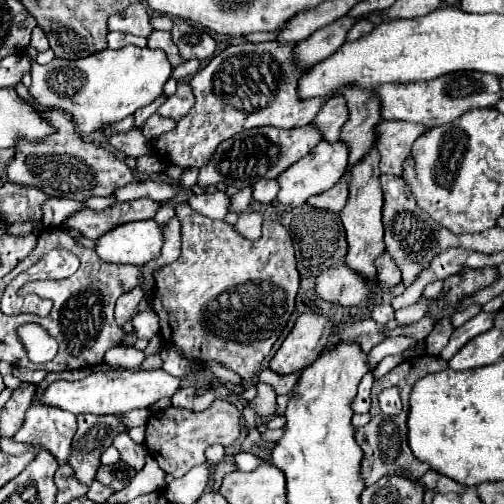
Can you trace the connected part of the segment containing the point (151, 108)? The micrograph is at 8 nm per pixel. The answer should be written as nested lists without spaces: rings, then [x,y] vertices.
[[[161,95],[161,97],[159,97],[159,99],[155,99],[153,103],[149,103],[147,107],[143,107],[143,109],[135,111],[135,115],[133,115],[133,117],[135,117],[135,127],[137,127],[137,129],[141,129],[141,127],[143,127],[143,123],[145,123],[145,121],[147,121],[147,119],[149,119],[157,109],[159,109],[159,105],[161,105],[163,101],[165,101],[165,95]]]

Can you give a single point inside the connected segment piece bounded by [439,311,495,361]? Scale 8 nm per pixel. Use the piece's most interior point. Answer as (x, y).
(483, 322)

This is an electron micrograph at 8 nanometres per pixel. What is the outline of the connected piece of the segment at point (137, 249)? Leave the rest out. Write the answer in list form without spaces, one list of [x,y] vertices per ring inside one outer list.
[[[155,219],[123,223],[95,241],[95,253],[105,263],[129,263],[145,265],[159,257],[163,247],[163,235]]]

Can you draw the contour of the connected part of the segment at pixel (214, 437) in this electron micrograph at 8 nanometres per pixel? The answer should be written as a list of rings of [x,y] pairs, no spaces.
[[[215,399],[205,411],[169,407],[163,411],[155,411],[149,417],[145,445],[165,473],[171,473],[173,477],[183,477],[195,465],[205,463],[205,449],[209,445],[213,443],[219,443],[223,447],[233,445],[235,439],[239,437],[239,429],[241,429],[239,421],[241,421],[241,413],[237,411],[237,407],[223,399]]]

